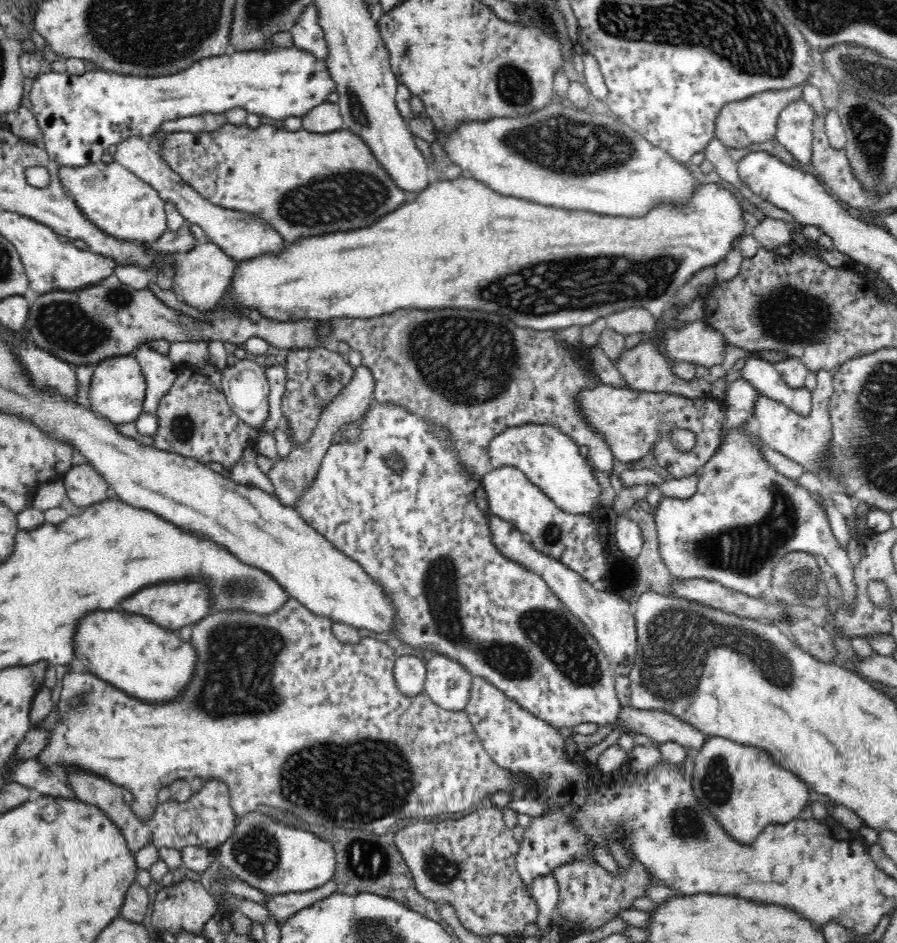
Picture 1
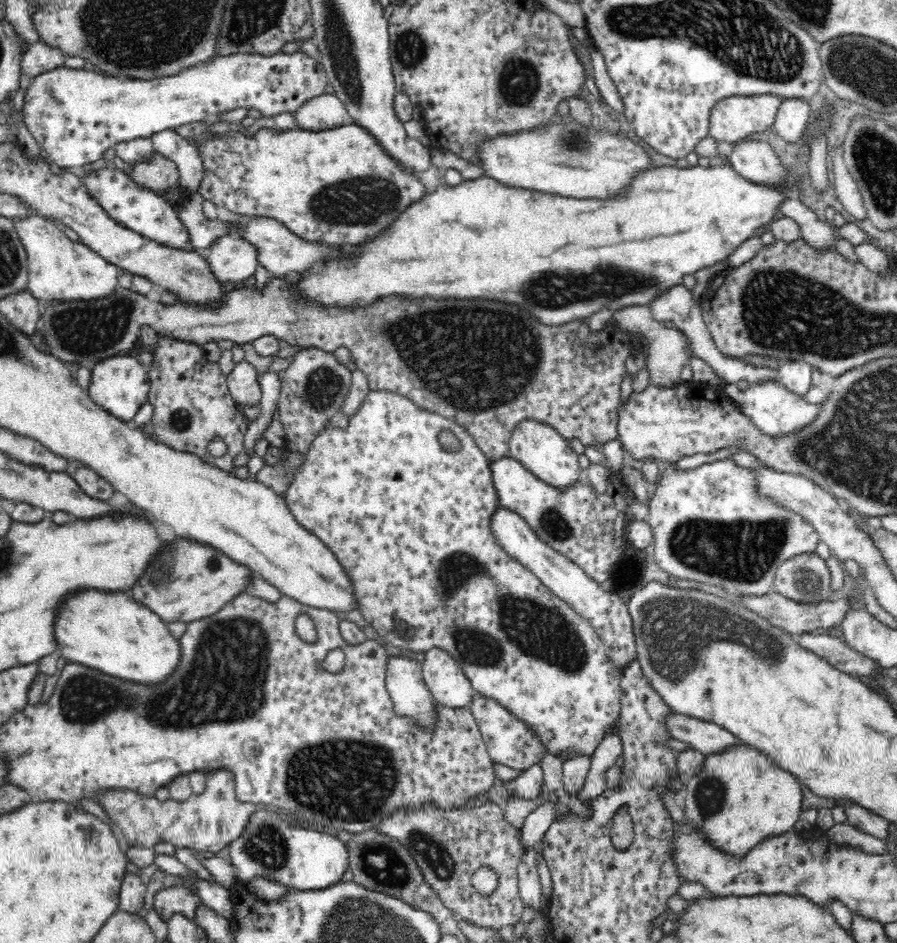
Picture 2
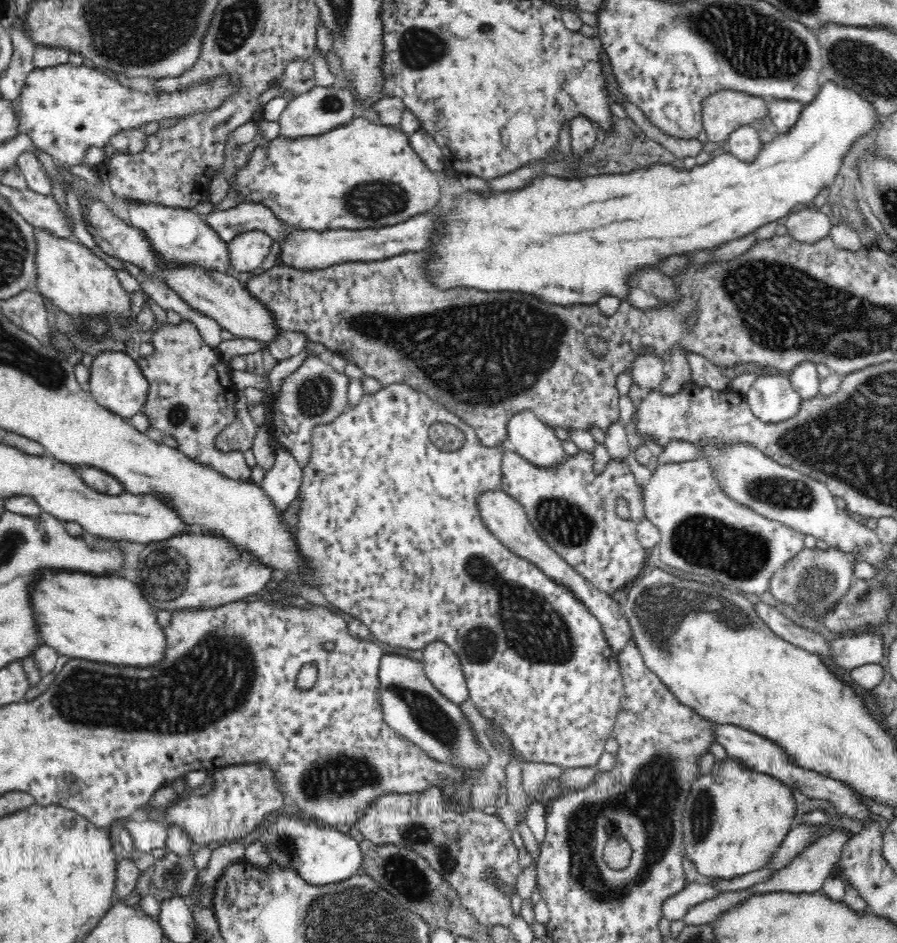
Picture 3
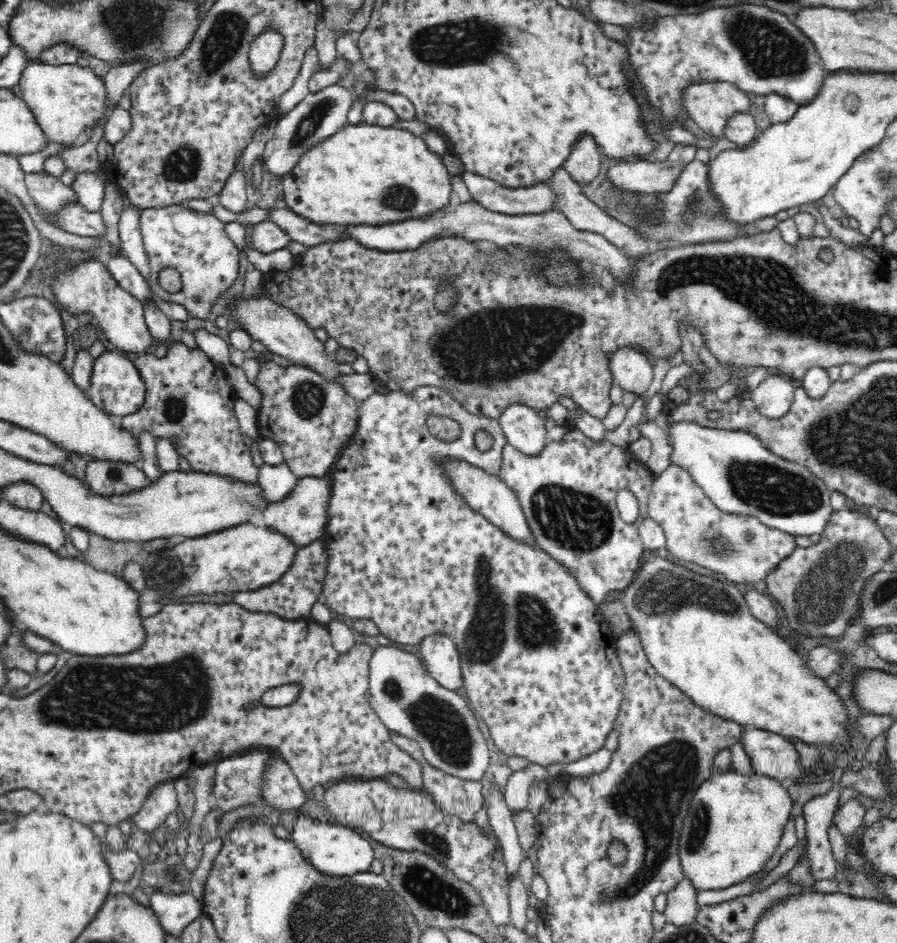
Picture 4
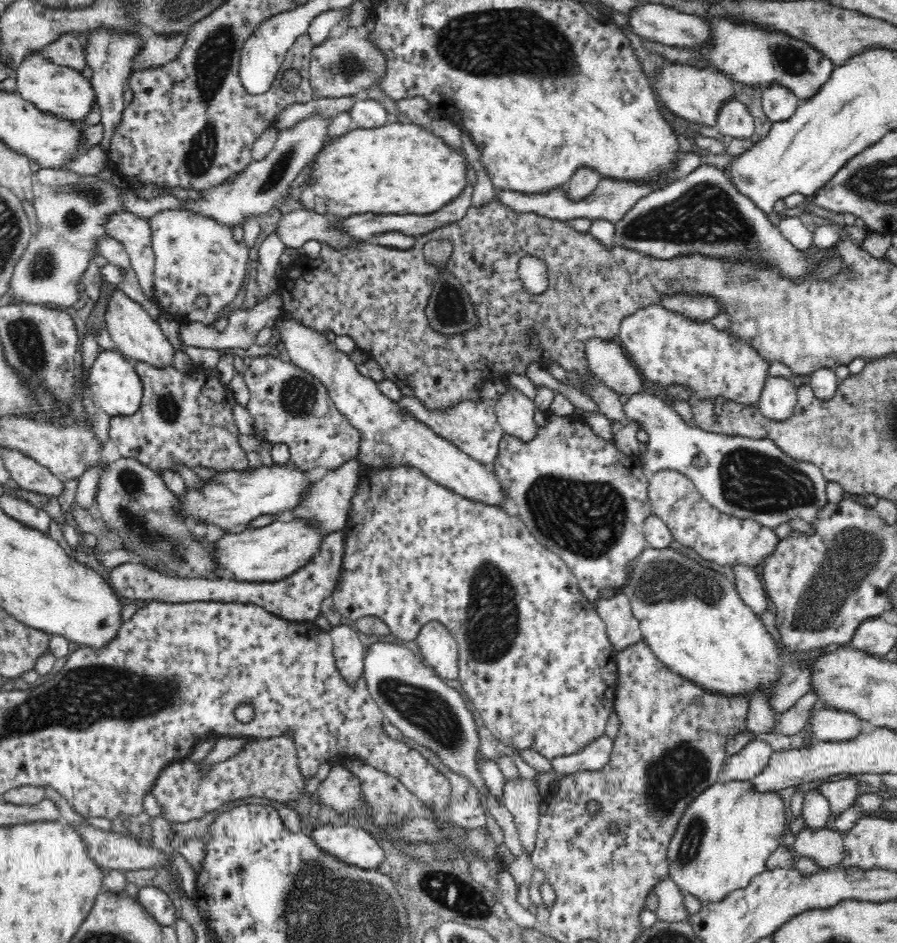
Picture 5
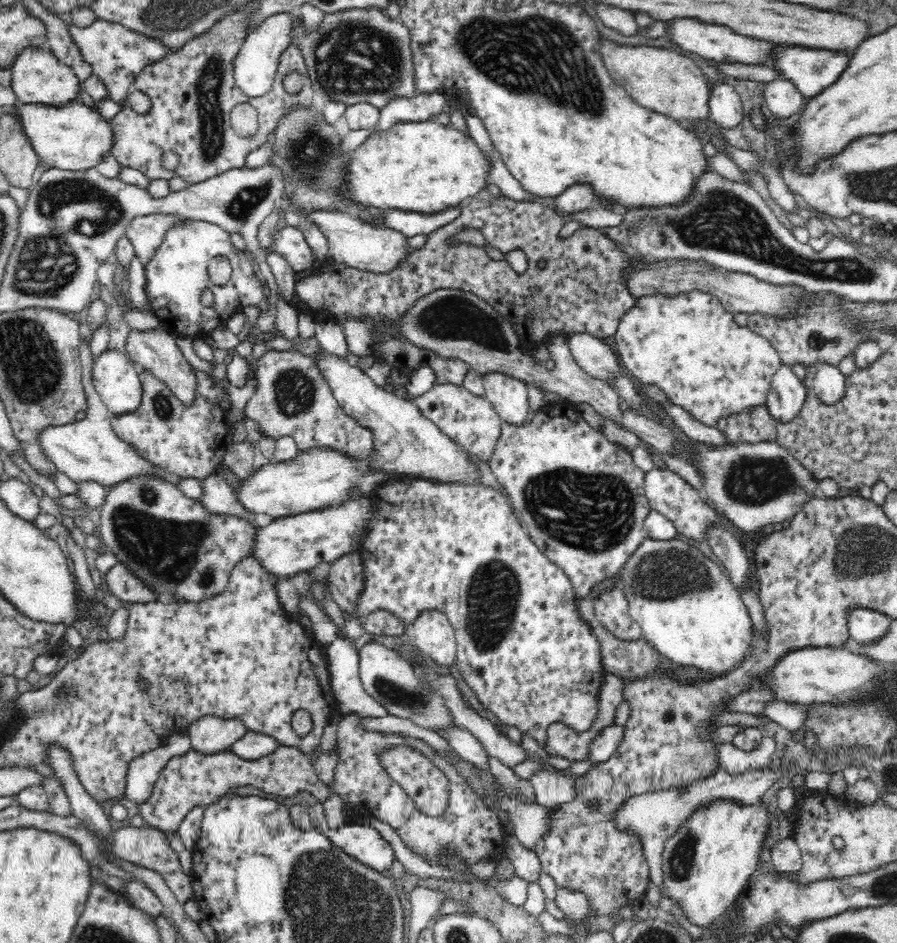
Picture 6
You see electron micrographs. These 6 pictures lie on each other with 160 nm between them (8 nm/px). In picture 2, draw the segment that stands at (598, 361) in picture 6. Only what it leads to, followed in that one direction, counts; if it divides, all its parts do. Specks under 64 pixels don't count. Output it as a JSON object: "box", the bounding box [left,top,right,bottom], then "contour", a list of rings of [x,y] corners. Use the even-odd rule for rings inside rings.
{"box":[611,305,690,388],"contour":[[[647,305],[622,307],[612,311],[611,321],[618,323],[625,330],[634,331],[644,336],[645,369],[649,376],[649,384],[658,388],[675,386],[680,380],[683,367],[690,360],[690,350],[686,336],[676,328],[654,320]]]}

